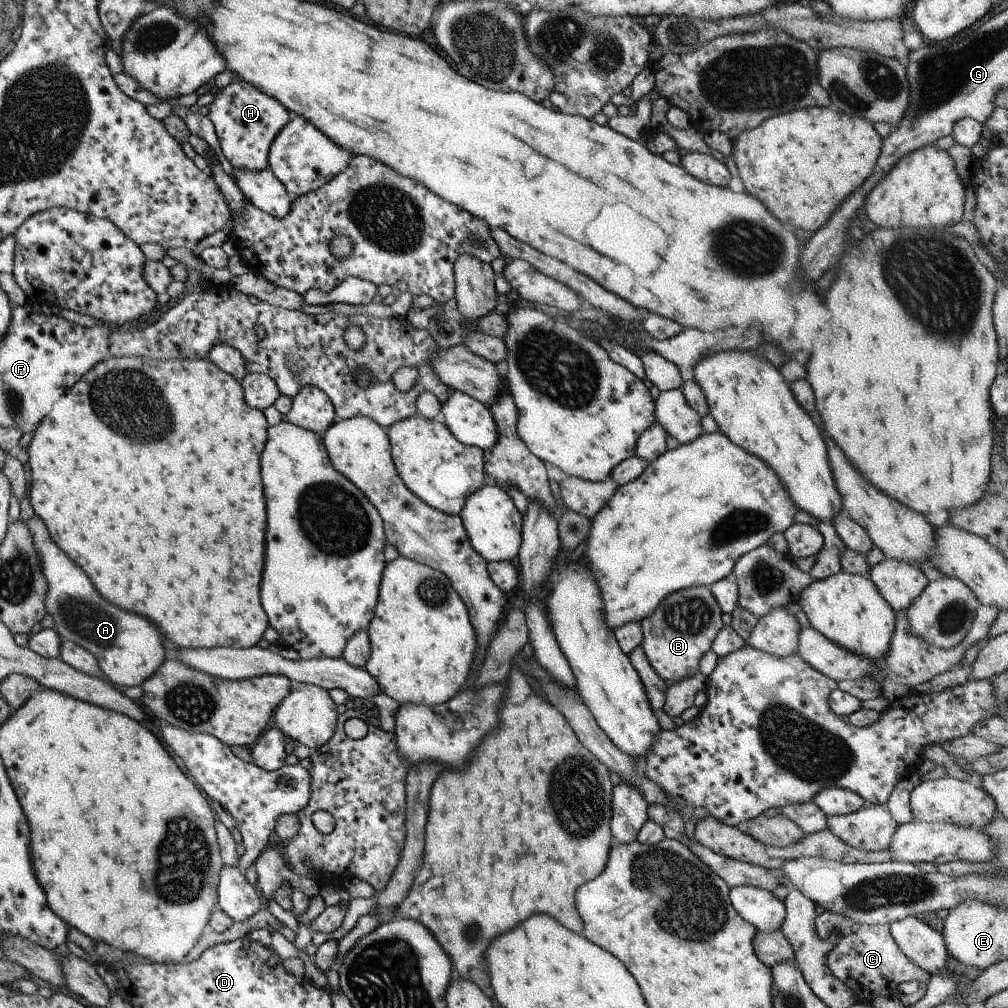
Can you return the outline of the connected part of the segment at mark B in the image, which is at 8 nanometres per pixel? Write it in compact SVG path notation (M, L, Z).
M693 586L677 590L669 597L663 598L653 610L653 614L641 620L641 650L663 682L675 684L699 672L699 660L710 650L717 632L723 627L721 615L721 610L708 588Z

